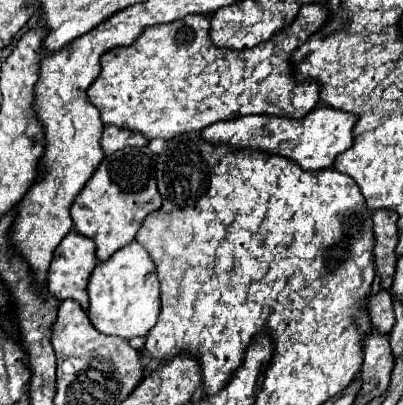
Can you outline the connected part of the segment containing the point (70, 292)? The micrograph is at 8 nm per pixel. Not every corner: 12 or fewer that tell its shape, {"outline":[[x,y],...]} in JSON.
{"outline":[[69,233],[53,253],[49,293],[87,309],[95,243]]}

